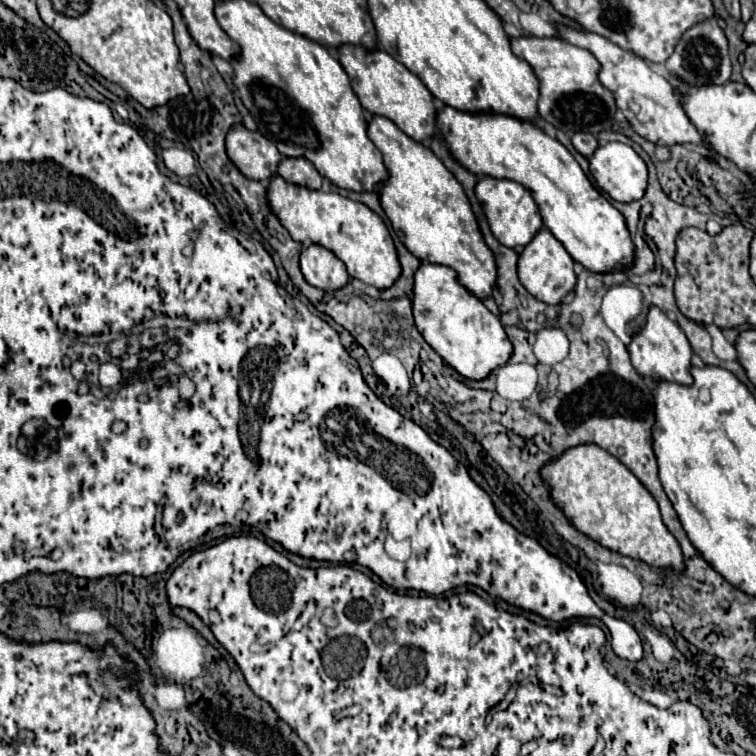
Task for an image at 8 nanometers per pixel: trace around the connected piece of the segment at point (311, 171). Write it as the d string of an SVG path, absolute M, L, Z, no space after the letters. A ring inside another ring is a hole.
M284 158L278 166L278 176L282 176L288 184L306 186L310 190L320 190L320 174L312 162L304 158Z

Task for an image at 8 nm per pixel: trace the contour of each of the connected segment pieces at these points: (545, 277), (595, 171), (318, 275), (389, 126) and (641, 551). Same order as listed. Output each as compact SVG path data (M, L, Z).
M542 228L534 236L534 240L524 248L524 252L520 254L518 276L520 276L520 282L524 284L524 288L532 296L536 296L538 300L542 300L546 304L560 304L562 298L566 294L570 294L574 290L574 286L576 286L572 256L566 252L566 248L546 228Z
M608 142L606 146L600 146L592 158L590 158L590 172L596 180L596 184L614 200L618 202L634 202L640 200L648 186L648 168L646 162L626 144L620 142Z
M310 244L300 254L300 268L304 278L326 292L334 292L338 288L344 288L350 280L346 266L342 260L338 260L330 250Z
M372 116L372 122L368 124L368 136L376 144L376 148L382 152L384 164L390 172L390 178L380 188L380 202L392 222L394 232L404 242L404 246L424 264L442 264L442 266L456 270L460 284L466 286L476 298L480 298L480 300L490 298L492 290L496 286L496 260L492 256L492 250L486 246L486 242L482 238L482 232L478 228L478 222L474 218L472 206L468 202L468 196L466 196L462 184L440 162L440 158L436 158L432 154L432 150L414 142L388 118Z
M594 444L566 450L542 468L542 478L552 486L552 500L570 522L592 540L656 568L684 568L682 550L664 526L656 500L640 480L606 450Z

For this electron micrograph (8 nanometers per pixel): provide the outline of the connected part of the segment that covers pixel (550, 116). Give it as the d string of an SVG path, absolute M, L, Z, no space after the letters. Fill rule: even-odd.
M522 36L512 38L512 52L526 60L534 74L540 80L540 100L538 112L544 122L554 124L564 132L594 132L610 130L616 120L616 100L608 88L604 88L598 80L600 64L598 60L584 48L572 46L562 38L536 38Z

